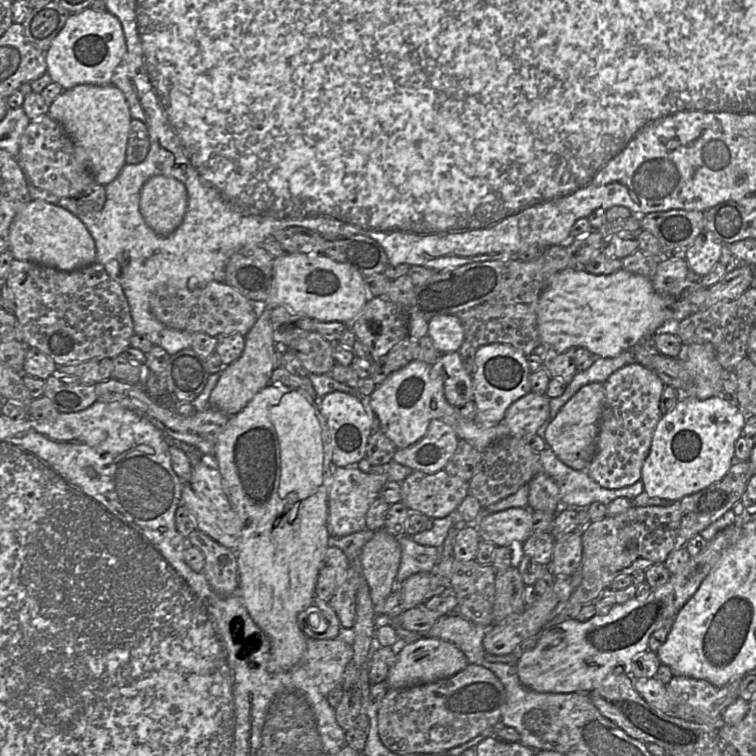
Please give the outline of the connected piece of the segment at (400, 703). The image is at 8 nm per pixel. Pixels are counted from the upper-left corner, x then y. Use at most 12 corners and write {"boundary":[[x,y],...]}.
{"boundary":[[468,664],[388,689],[378,733],[397,754],[441,754],[491,727],[506,690]]}

